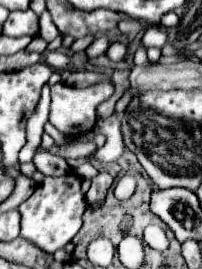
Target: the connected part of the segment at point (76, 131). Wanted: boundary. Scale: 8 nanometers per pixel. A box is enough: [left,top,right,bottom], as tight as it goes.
[49,80,113,136]

